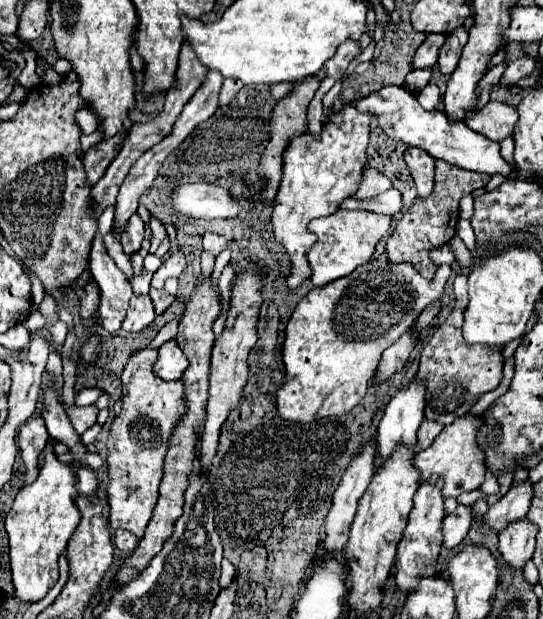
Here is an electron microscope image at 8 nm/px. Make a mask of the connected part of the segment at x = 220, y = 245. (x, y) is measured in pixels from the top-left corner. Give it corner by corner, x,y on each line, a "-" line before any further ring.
206,232
203,235
202,243
203,248
212,253
215,257
227,246
227,241
223,236
212,232

